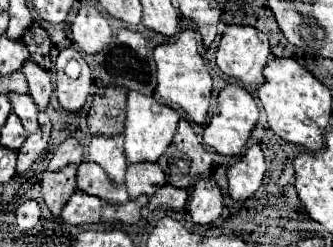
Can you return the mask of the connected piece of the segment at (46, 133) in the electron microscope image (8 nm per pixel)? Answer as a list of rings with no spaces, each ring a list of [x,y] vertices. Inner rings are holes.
[[[44,111],[40,113],[38,123],[40,123],[40,129],[34,135],[26,137],[24,147],[18,151],[16,175],[26,173],[32,167],[32,163],[42,155],[42,151],[46,149],[46,145],[48,145],[48,139],[50,139],[50,119],[48,119],[48,115]]]

